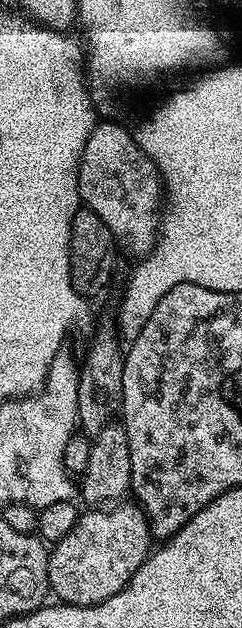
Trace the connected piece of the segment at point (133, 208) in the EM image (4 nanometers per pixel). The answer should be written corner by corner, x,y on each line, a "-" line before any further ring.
98,121
93,127
91,136
81,153
81,167
77,173
79,180
79,192
84,209
95,212
107,228
111,228
114,239
119,240
120,245
130,250
137,256
146,256
153,251
153,246
159,237
161,229
161,216
163,213
163,183
161,173
156,164
149,159
139,148
139,144
129,133
128,129
120,121

